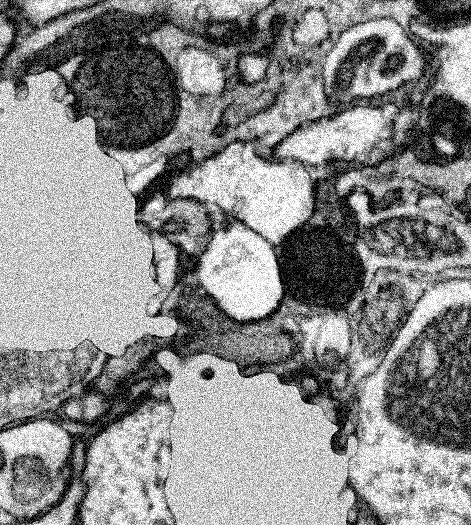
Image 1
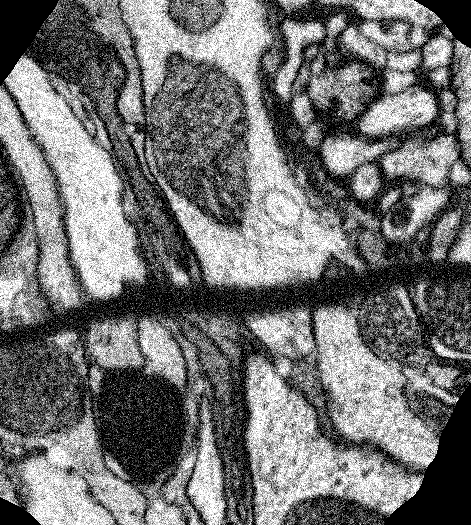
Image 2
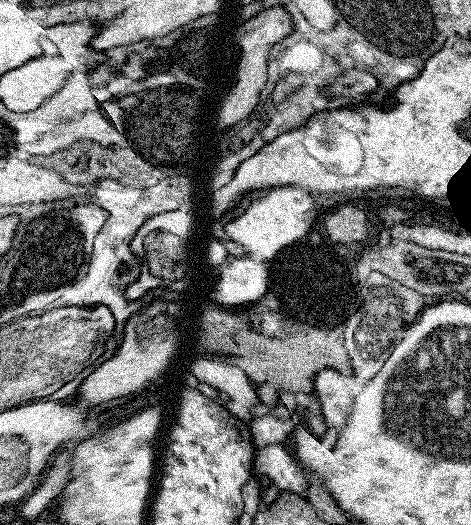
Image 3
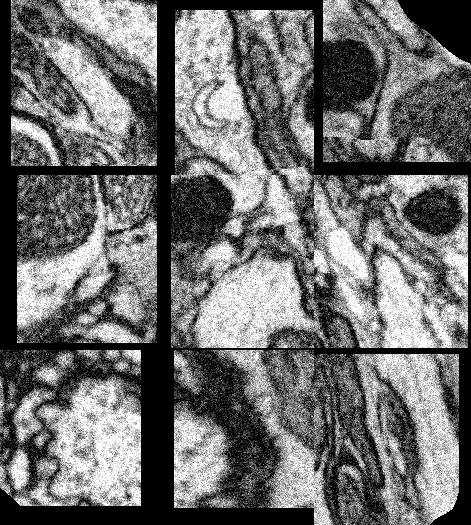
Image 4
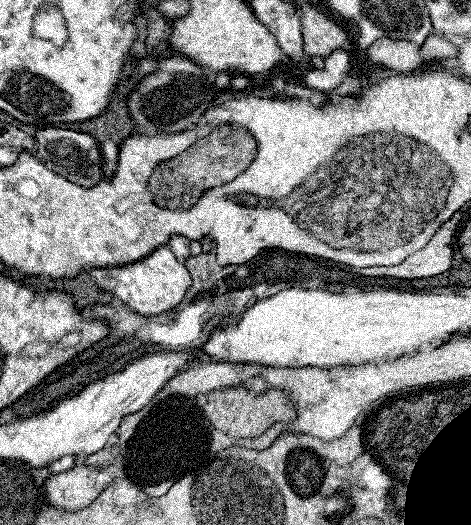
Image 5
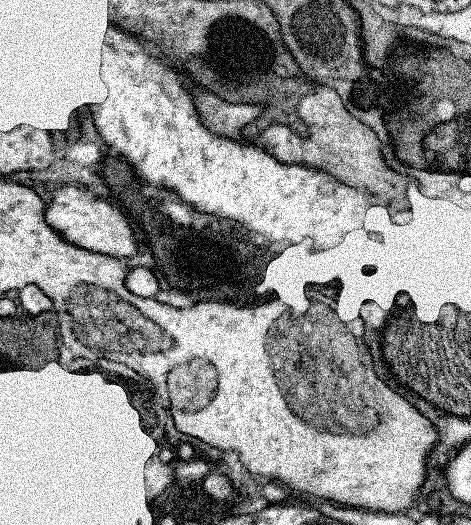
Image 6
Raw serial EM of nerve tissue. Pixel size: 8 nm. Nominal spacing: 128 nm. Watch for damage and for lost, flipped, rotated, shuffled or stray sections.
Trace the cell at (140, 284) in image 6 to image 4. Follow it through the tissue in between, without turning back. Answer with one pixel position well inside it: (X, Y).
(235, 226)

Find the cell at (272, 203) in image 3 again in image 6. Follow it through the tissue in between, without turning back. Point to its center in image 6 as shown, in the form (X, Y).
(88, 223)

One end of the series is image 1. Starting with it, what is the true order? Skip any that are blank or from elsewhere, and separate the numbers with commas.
1, 3, 4, 2, 5, 6

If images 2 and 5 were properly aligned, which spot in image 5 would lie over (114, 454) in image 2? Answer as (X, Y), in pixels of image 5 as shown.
(158, 481)

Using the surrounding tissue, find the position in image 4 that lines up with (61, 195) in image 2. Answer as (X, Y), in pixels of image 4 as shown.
(434, 339)

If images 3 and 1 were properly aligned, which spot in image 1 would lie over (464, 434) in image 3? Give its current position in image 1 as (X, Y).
(462, 420)

